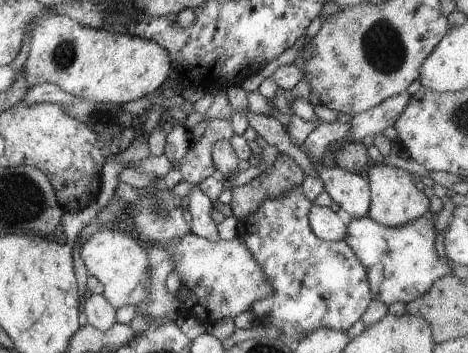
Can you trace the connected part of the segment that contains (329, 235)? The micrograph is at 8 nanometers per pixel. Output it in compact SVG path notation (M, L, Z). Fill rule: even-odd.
M313 205L308 218L313 233L322 240L336 242L346 236L345 223L330 207Z

